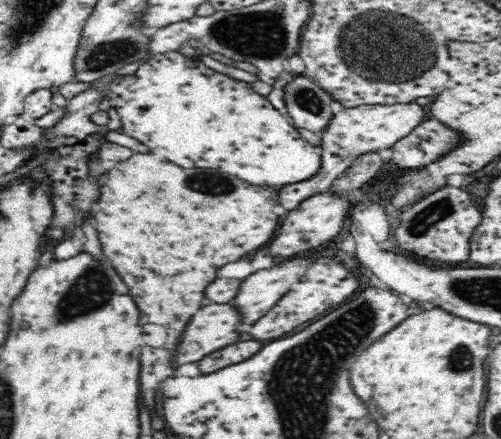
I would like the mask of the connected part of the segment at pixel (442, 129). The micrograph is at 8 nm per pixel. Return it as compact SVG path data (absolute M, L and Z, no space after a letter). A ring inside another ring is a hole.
M429 117L419 123L407 137L392 145L391 163L404 171L423 169L429 163L435 163L455 151L461 145L463 137L451 125Z

